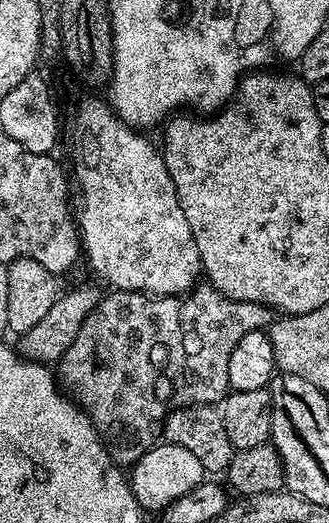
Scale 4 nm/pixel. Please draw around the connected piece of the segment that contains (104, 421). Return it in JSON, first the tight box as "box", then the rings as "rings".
{"box":[57,285,273,469],"rings":[[[210,285],[196,286],[193,293],[188,294],[186,297],[149,295],[141,291],[117,290],[112,290],[110,294],[104,294],[100,298],[99,304],[93,309],[93,313],[89,313],[89,317],[85,317],[77,337],[73,337],[73,345],[69,345],[69,349],[65,349],[63,356],[58,359],[57,379],[70,392],[80,408],[86,410],[87,416],[91,418],[93,425],[97,429],[97,433],[103,438],[103,446],[111,454],[111,460],[119,464],[120,468],[127,469],[134,465],[148,449],[155,446],[161,435],[161,424],[166,420],[172,409],[184,406],[188,401],[215,405],[227,398],[229,394],[229,356],[232,355],[237,341],[241,341],[241,337],[245,337],[245,333],[270,327],[273,322],[273,312],[264,303],[237,301],[225,297],[216,287]]]}

